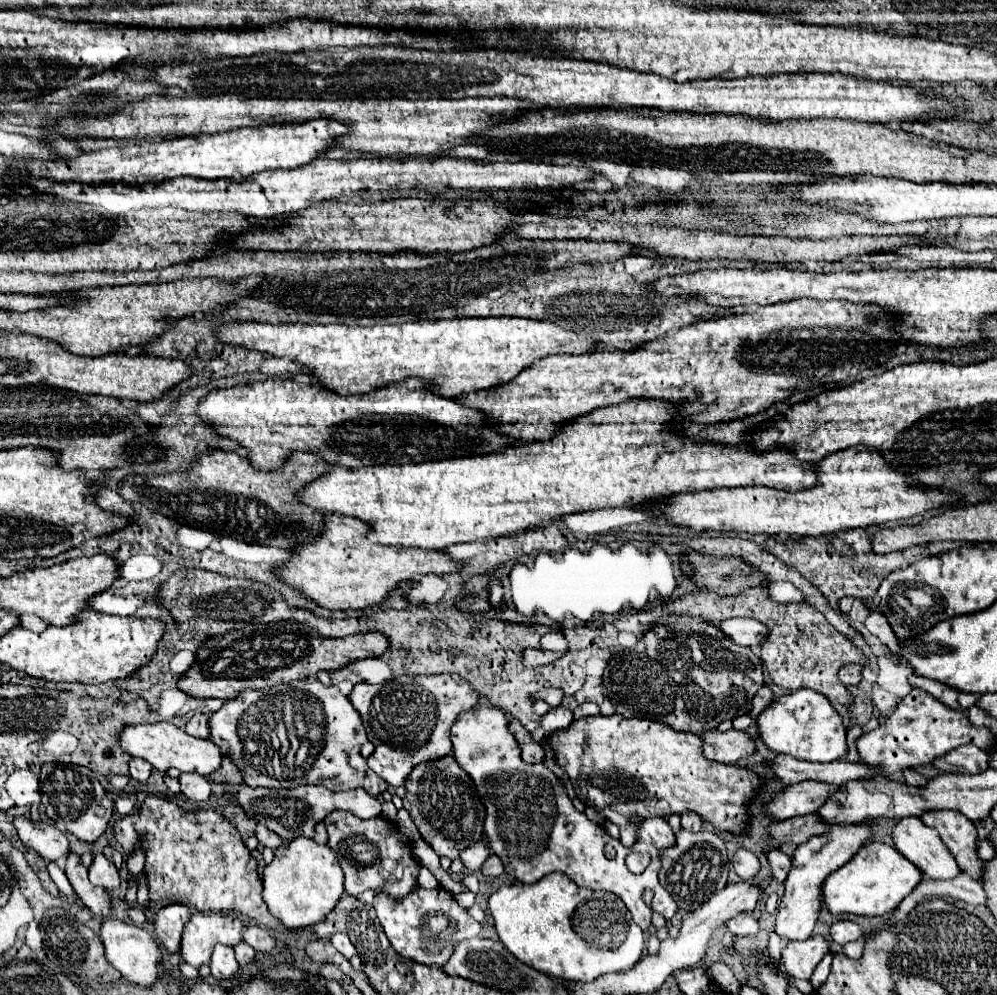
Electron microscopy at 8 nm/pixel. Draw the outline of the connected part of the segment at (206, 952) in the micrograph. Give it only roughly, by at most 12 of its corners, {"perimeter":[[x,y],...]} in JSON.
{"perimeter":[[193,914],[181,956],[209,966],[213,946],[237,946],[245,922],[229,914]]}

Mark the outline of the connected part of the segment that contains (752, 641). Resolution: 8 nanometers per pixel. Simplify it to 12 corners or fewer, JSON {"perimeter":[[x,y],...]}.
{"perimeter":[[729,618],[717,628],[735,644],[757,648],[767,628],[751,618]]}

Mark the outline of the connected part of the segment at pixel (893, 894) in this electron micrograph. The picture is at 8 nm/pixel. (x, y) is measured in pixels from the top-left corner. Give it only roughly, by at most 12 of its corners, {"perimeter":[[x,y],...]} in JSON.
{"perimeter":[[869,842],[821,886],[835,916],[885,916],[923,876]]}

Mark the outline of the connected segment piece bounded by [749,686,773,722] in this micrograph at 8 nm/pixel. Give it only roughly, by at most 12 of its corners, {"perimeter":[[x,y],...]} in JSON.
{"perimeter":[[763,686],[753,698],[751,718],[757,722],[757,714],[773,702],[773,692]]}

